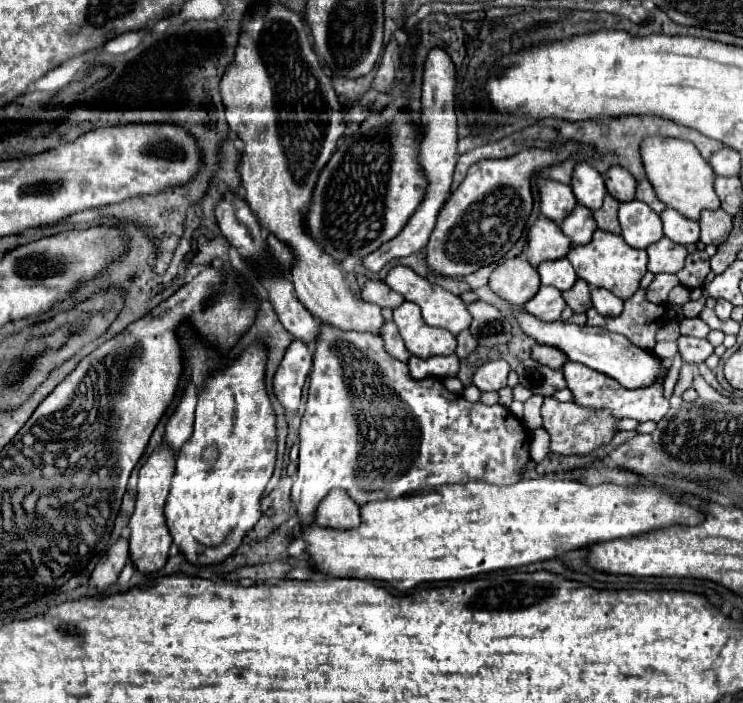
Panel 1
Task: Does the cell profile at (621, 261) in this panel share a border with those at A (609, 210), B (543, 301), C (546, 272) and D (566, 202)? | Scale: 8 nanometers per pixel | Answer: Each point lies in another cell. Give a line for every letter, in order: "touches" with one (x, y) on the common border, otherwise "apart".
A: touches (608, 231)
B: apart
C: touches (572, 266)
D: apart

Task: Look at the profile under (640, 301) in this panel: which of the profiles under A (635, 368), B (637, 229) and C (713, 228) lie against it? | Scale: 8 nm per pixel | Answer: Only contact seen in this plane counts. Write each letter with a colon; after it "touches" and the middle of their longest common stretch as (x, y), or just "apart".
A: touches (622, 335)
B: apart
C: apart

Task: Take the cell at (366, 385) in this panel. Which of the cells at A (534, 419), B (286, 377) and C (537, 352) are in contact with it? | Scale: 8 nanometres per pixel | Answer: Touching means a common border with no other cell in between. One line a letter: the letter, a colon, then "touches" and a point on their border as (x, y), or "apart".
A: touches (524, 426)
B: touches (312, 361)
C: apart

